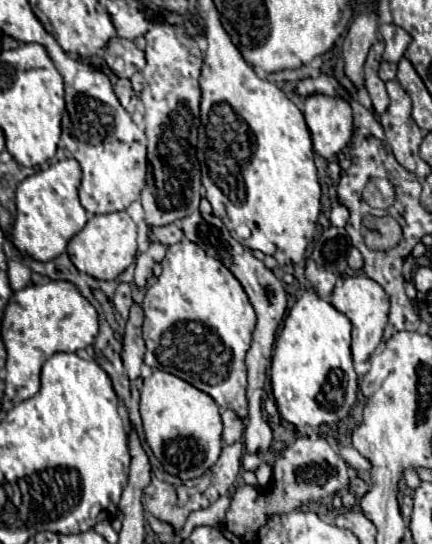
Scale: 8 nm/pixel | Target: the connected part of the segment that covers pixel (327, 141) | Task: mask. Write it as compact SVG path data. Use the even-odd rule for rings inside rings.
M316 93L304 99L304 117L312 133L316 153L332 161L352 137L350 105L342 99Z

